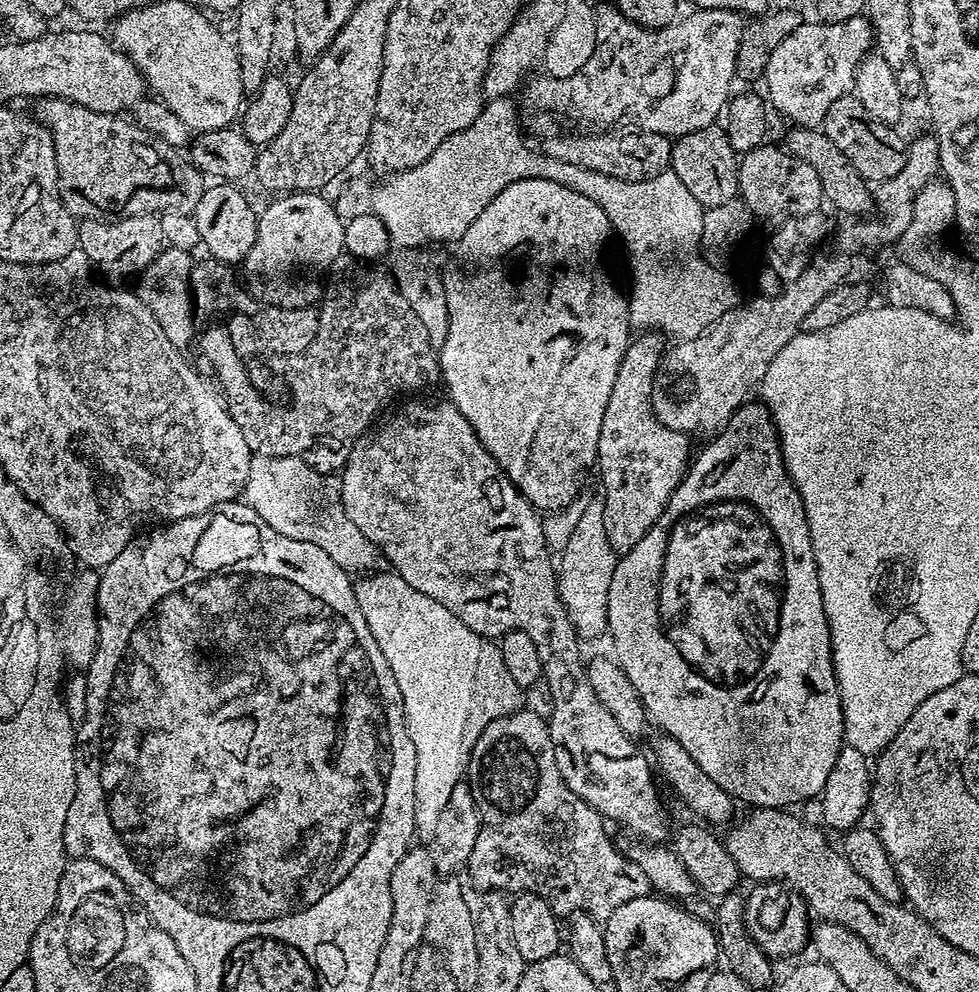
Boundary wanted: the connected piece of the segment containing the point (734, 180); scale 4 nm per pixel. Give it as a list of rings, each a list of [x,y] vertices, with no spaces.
[[[719,123],[679,137],[672,146],[670,170],[678,174],[678,178],[682,178],[682,186],[686,186],[686,190],[690,190],[690,194],[694,194],[694,198],[698,198],[698,202],[705,209],[721,206],[722,203],[730,202],[738,196],[738,153],[730,146]]]

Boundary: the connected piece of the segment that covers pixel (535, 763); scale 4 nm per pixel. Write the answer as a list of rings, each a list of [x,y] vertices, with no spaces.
[[[524,711],[499,716],[480,731],[480,737],[472,744],[466,765],[466,783],[480,811],[480,829],[466,865],[467,879],[481,890],[495,890],[501,894],[538,894],[546,898],[554,914],[561,918],[583,914],[603,922],[618,910],[618,906],[653,895],[652,883],[646,878],[642,866],[612,845],[604,829],[604,817],[578,798],[578,794],[571,792],[566,782],[560,779],[547,723],[534,713]]]

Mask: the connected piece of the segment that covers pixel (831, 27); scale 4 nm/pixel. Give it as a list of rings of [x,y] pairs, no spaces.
[[[867,15],[855,16],[841,24],[815,23],[801,23],[800,28],[794,30],[794,34],[790,34],[790,38],[786,38],[786,42],[782,42],[778,50],[774,50],[774,54],[770,54],[770,62],[762,77],[763,83],[768,83],[766,96],[771,107],[775,111],[777,108],[786,119],[792,120],[788,122],[801,128],[816,128],[823,125],[826,110],[830,110],[830,106],[834,106],[838,98],[847,96],[853,91],[856,83],[856,68],[861,60],[869,55],[874,44],[872,24],[868,21]]]

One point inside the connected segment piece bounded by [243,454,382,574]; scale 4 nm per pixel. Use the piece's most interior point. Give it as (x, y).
(289, 495)

